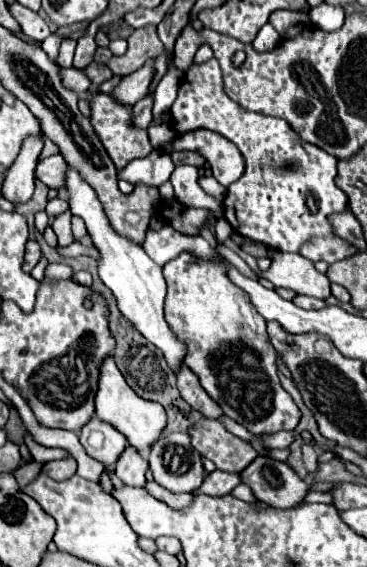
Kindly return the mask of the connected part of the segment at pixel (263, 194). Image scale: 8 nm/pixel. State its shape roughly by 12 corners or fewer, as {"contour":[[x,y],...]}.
{"contour":[[219,63],[191,65],[177,133],[213,129],[245,173],[225,219],[299,253],[347,211],[337,157],[223,91]]}

